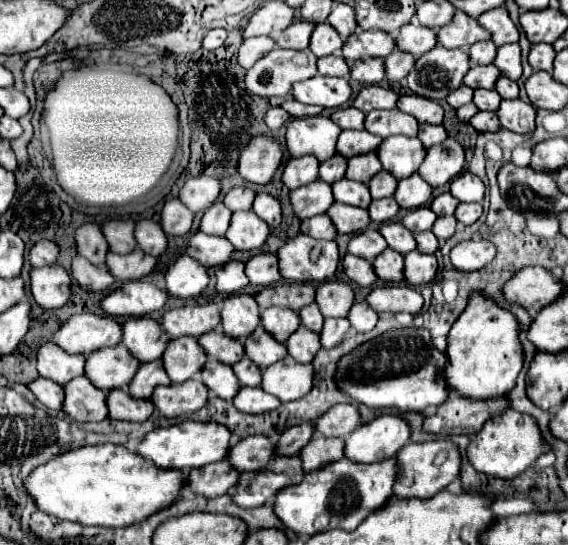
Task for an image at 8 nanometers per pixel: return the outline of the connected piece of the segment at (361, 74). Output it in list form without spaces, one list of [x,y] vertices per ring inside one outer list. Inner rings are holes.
[[[362,58],[356,60],[350,68],[350,78],[362,84],[378,84],[384,78],[382,58]]]

